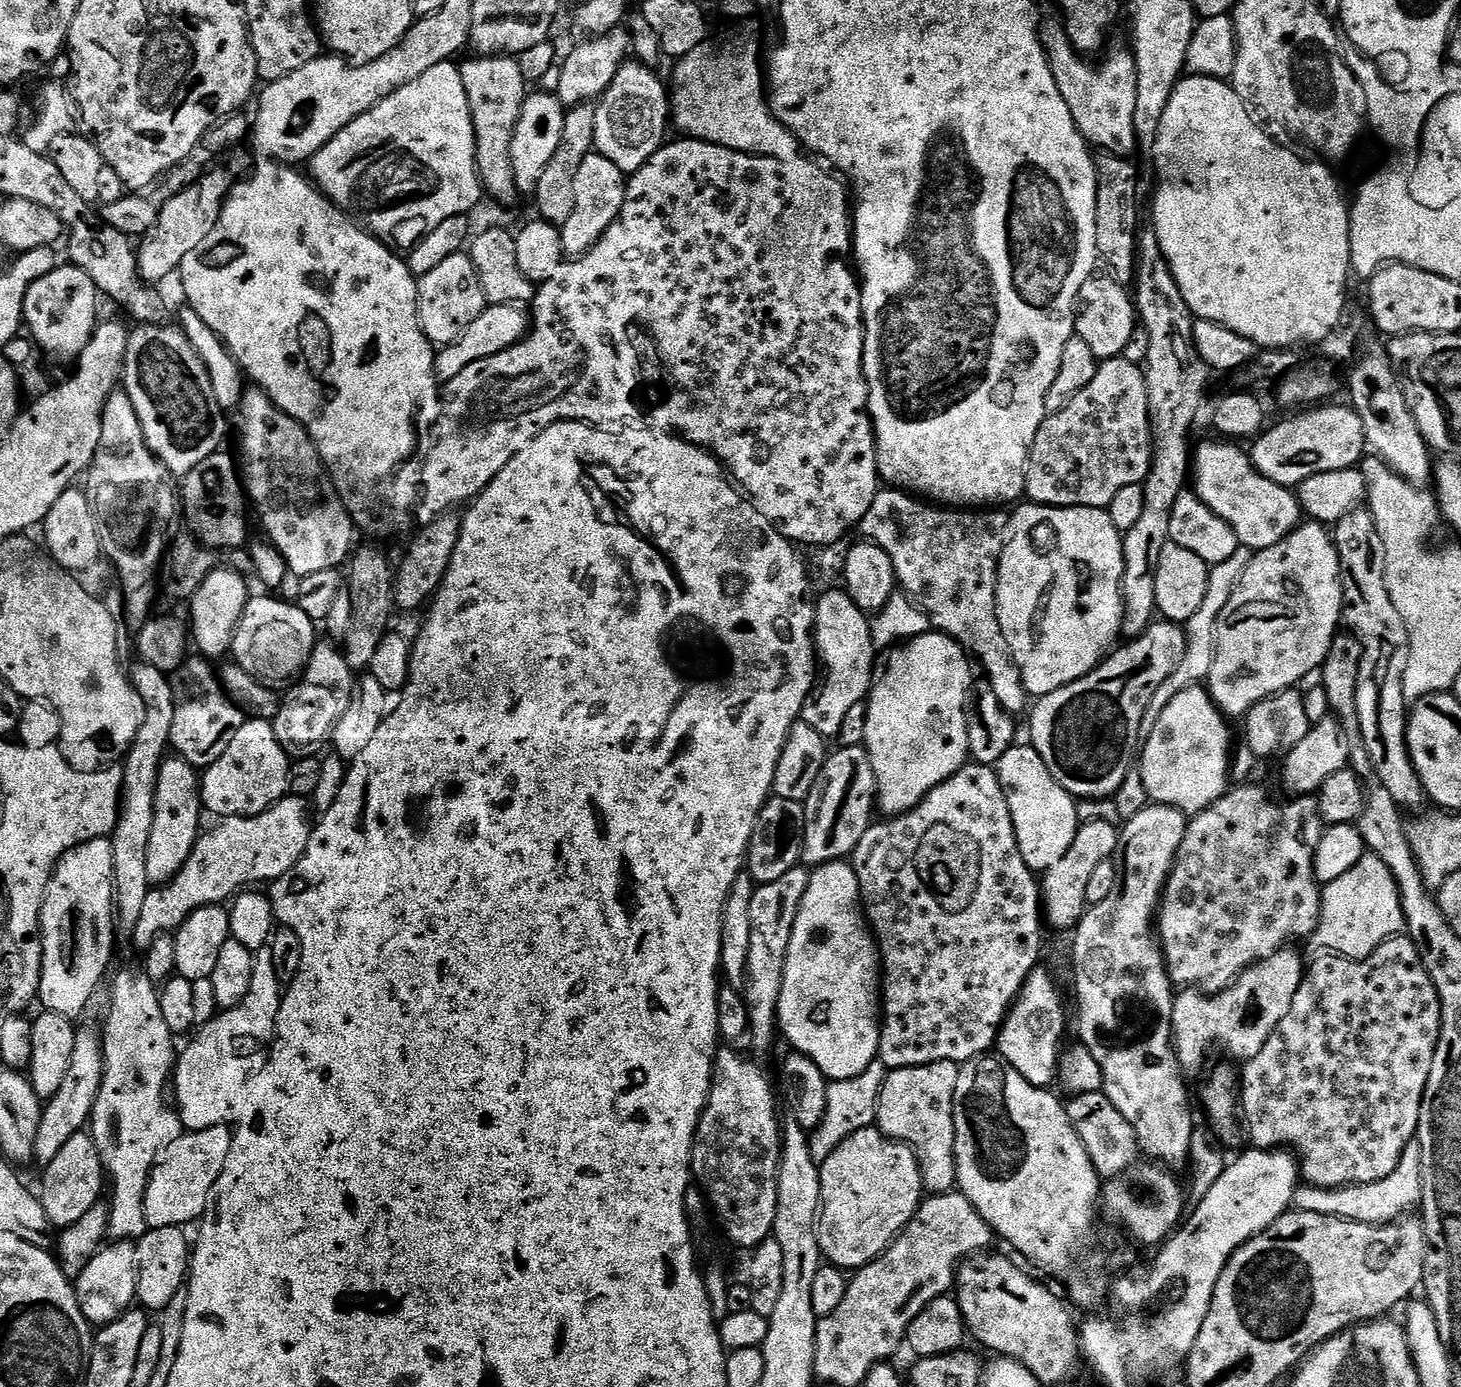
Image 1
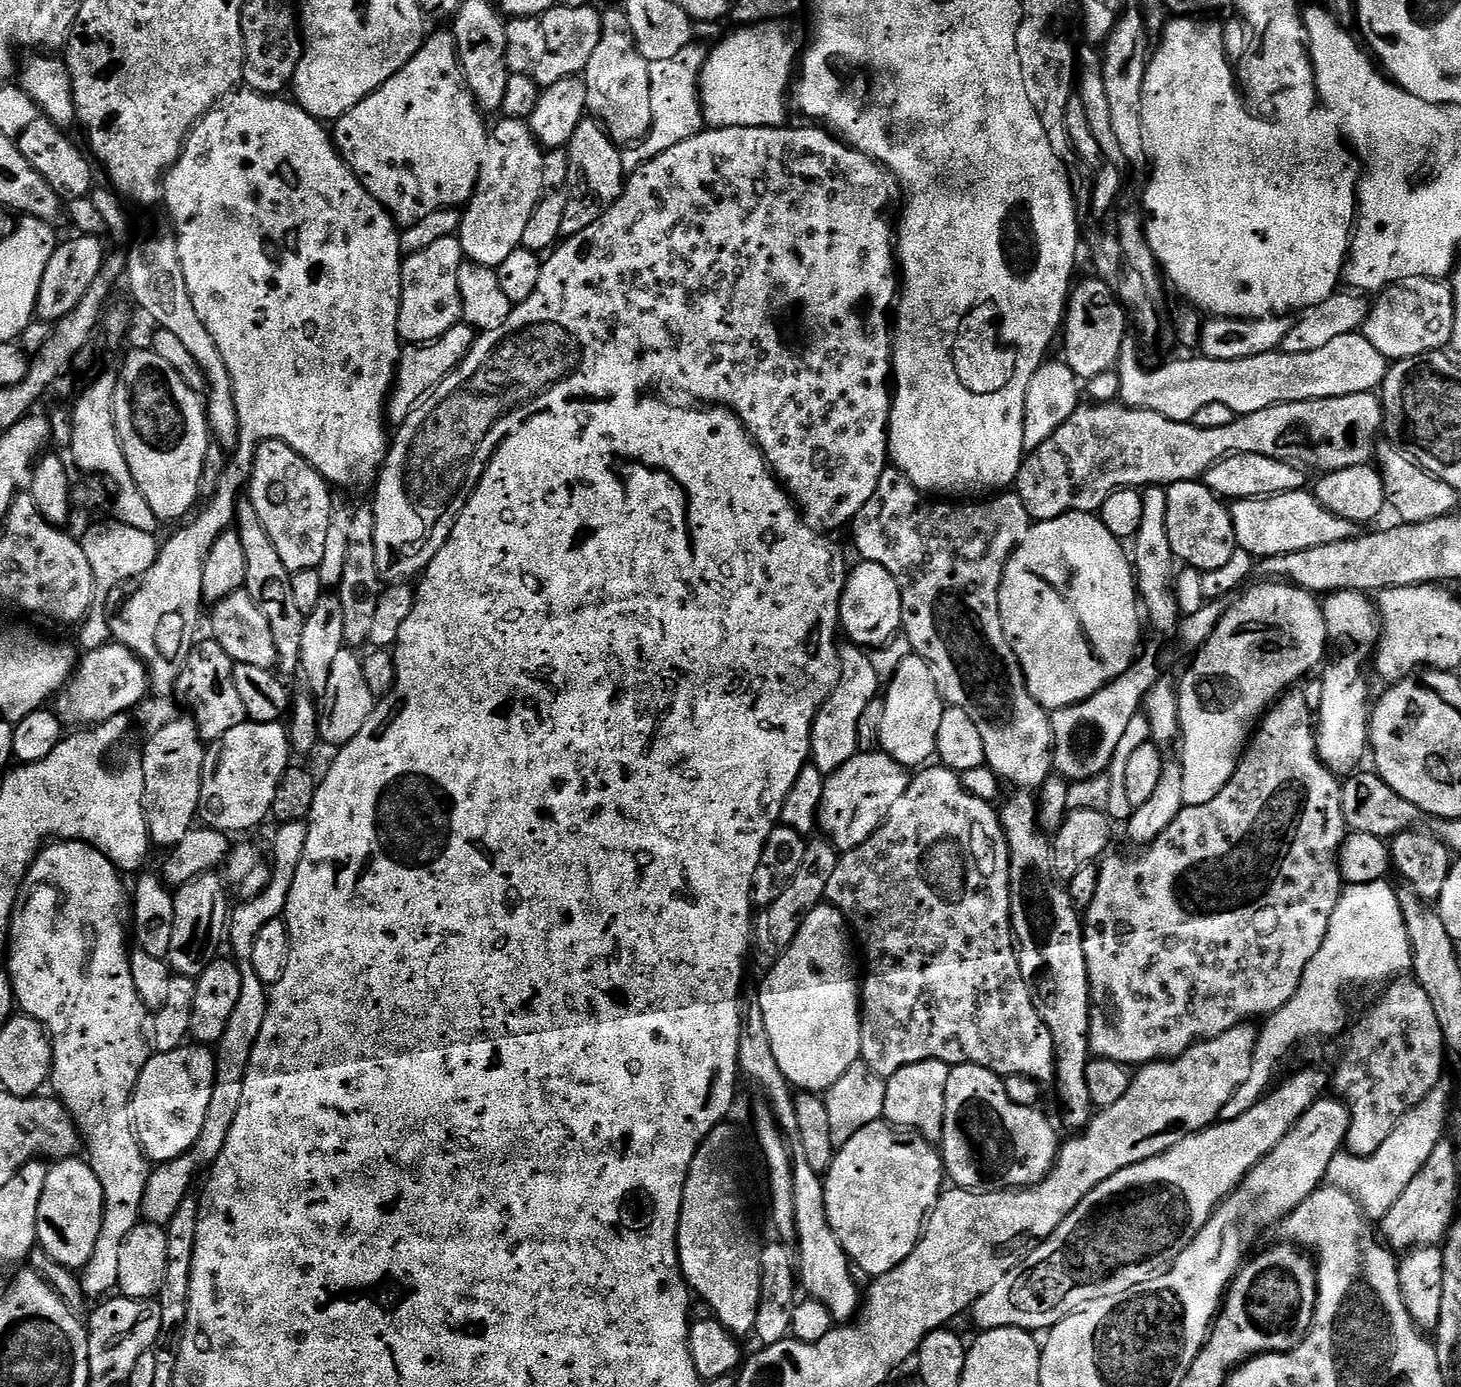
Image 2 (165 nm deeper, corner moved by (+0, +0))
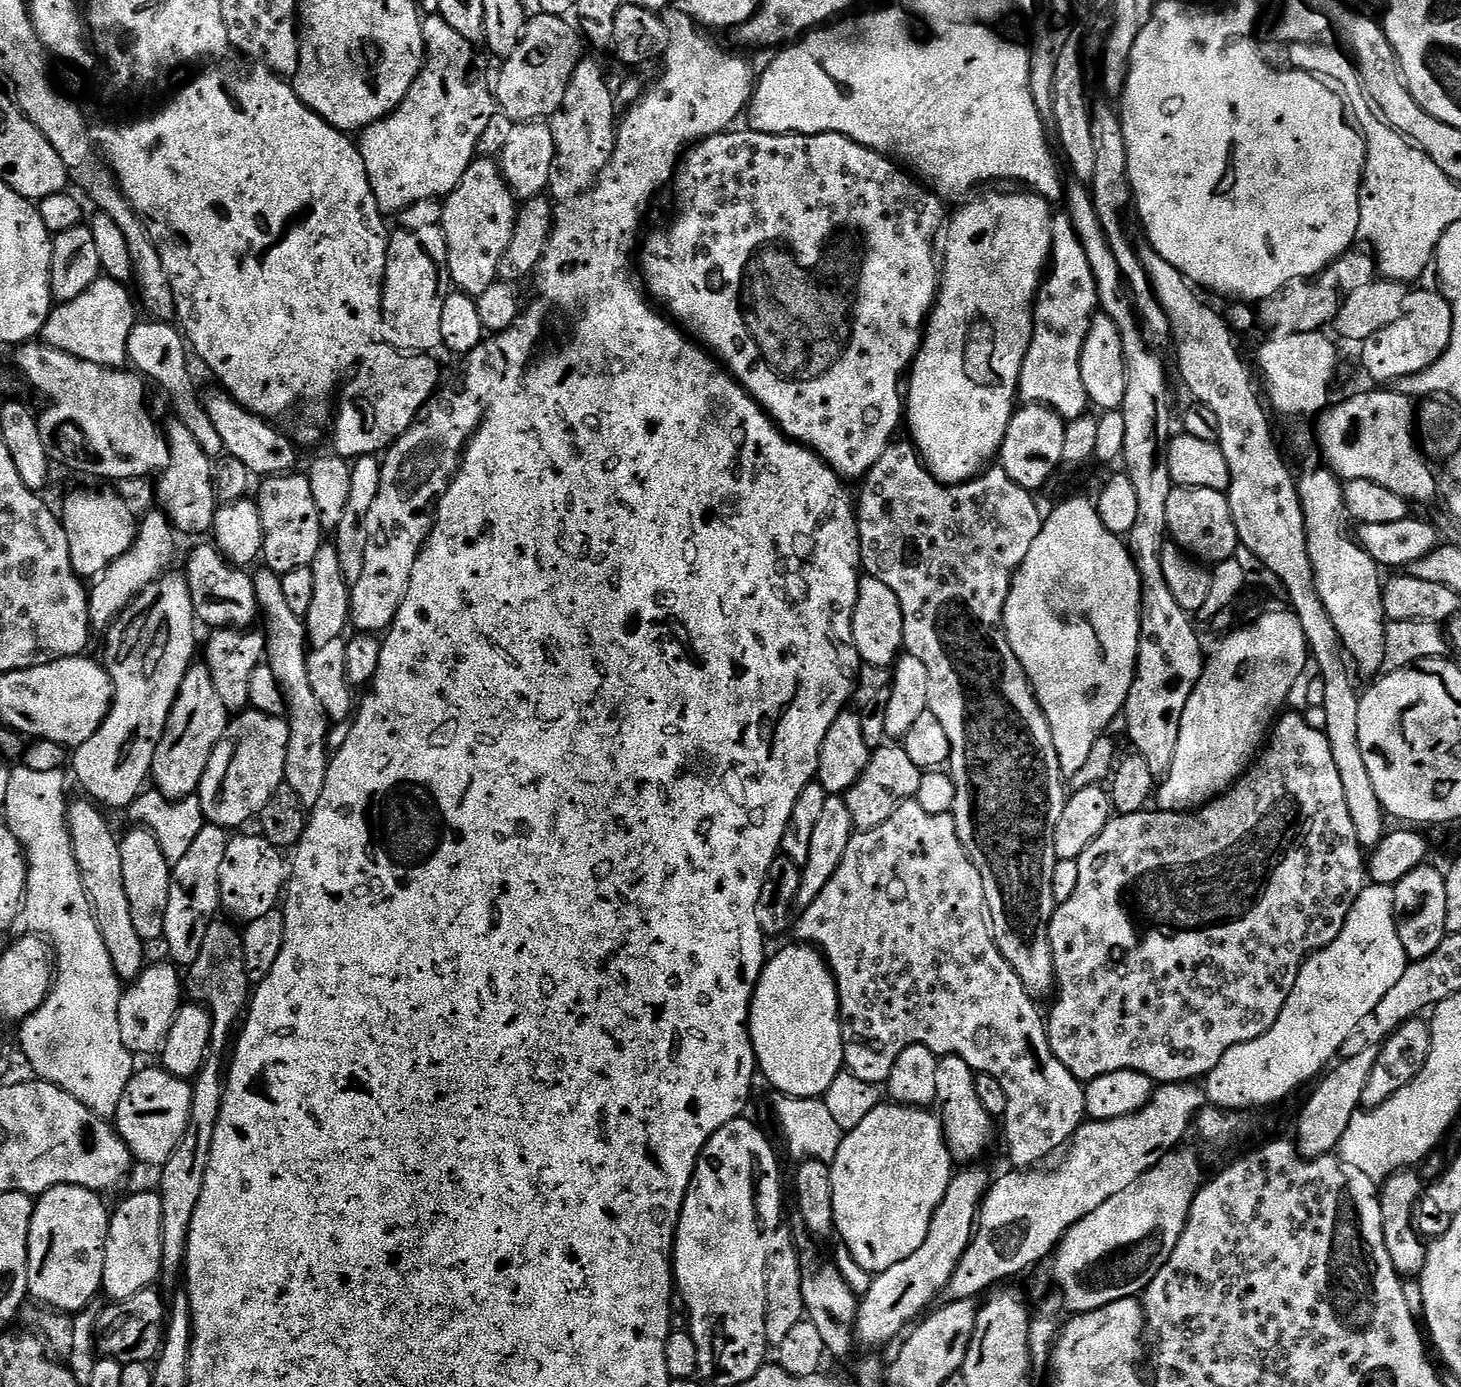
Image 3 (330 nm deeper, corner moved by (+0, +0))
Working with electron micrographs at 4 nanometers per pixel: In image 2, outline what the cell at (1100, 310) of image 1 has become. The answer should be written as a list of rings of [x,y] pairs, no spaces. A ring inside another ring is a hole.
[[[1099,278],[1091,279],[1084,280],[1081,284],[1079,281],[1071,289],[1062,325],[1063,359],[1070,366],[1070,370],[1074,370],[1074,374],[1084,382],[1117,367],[1123,338],[1126,335],[1126,329],[1124,329],[1126,308],[1118,299],[1113,285]]]

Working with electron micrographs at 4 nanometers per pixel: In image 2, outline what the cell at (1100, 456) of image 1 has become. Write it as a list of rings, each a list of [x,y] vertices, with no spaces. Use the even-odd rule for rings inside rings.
[[[1375,391],[1272,405],[1257,413],[1237,415],[1230,426],[1217,426],[1212,430],[1202,430],[1194,423],[1172,421],[1149,409],[1128,408],[1121,402],[1084,402],[1042,442],[1042,446],[1025,455],[1016,475],[1014,491],[1022,498],[1022,506],[1026,506],[1029,517],[1039,522],[1053,520],[1067,512],[1099,513],[1108,495],[1120,488],[1143,490],[1149,486],[1200,480],[1219,460],[1232,454],[1262,454],[1305,469],[1317,468],[1320,474],[1346,470],[1350,466],[1373,463],[1383,426],[1384,406]]]

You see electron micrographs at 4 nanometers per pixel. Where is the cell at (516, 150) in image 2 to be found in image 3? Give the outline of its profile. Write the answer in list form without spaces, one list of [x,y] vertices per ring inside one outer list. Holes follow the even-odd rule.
[[[477,158],[462,174],[462,182],[443,201],[442,227],[448,243],[448,274],[451,283],[467,296],[481,296],[498,280],[498,266],[514,234],[518,201],[508,189],[499,163],[492,158]]]

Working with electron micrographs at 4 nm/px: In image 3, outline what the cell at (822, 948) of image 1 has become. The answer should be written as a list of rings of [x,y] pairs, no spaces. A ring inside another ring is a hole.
[[[792,942],[789,948],[767,957],[752,1008],[748,1011],[748,1033],[752,1036],[752,1049],[762,1076],[773,1084],[777,1093],[800,1096],[803,1099],[823,1097],[824,1091],[844,1068],[844,1035],[840,1029],[840,999],[836,979],[828,968],[824,953],[803,942]]]

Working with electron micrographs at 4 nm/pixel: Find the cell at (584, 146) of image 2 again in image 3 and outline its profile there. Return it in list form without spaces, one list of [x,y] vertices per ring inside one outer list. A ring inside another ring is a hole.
[[[584,58],[576,65],[570,86],[566,86],[566,98],[562,98],[562,106],[550,118],[550,127],[554,134],[556,157],[550,170],[548,188],[553,201],[563,202],[573,196],[580,196],[593,187],[600,171],[610,162],[612,150],[616,145],[618,111],[615,106],[615,95],[613,89],[608,89],[608,84],[604,81],[603,70],[594,61]]]

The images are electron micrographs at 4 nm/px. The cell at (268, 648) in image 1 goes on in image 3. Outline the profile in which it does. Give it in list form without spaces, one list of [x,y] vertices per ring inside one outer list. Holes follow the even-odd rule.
[[[215,543],[200,544],[188,556],[186,579],[197,621],[209,624],[209,629],[247,629],[258,620],[258,605],[252,576],[243,567],[231,564]]]

